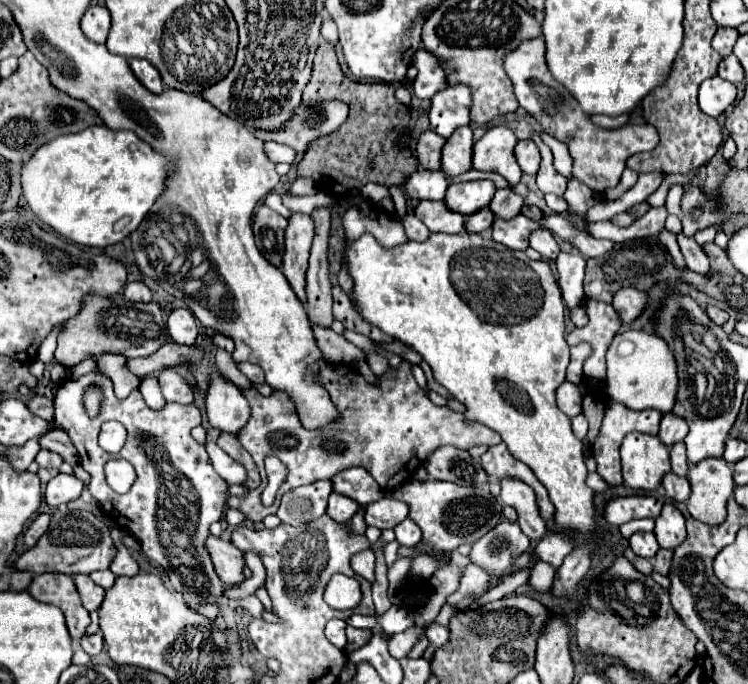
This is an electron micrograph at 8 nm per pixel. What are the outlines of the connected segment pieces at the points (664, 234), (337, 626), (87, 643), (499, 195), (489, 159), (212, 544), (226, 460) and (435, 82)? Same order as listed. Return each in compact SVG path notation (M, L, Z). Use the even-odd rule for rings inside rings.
M664 229L659 235L659 241L668 249L673 261L676 261L676 265L684 267L684 259L682 259L682 253L678 246L676 235Z
M332 619L326 625L326 637L338 649L344 649L346 647L346 633L344 633L344 629L346 629L346 623L342 619Z
M102 633L84 635L84 637L80 639L80 645L82 645L82 649L84 649L90 657L96 657L96 655L102 651L102 645L104 645L104 641L102 641Z
M498 189L490 203L490 209L500 219L512 219L522 211L522 205L524 205L524 199L520 195L516 195L510 189Z
M496 125L488 129L482 139L474 145L474 169L496 171L510 181L510 185L520 183L522 169L516 163L514 147L518 139L506 125Z
M210 537L206 541L206 547L210 551L210 557L214 561L216 573L220 575L220 579L228 585L240 585L244 581L244 553L240 553L240 549L236 549L232 543L222 541L218 537Z
M206 443L206 451L212 459L214 469L232 485L242 485L246 481L246 469L234 461L232 457L228 457L216 443Z
M418 49L414 55L414 65L418 67L418 77L414 81L414 93L420 99L430 99L438 89L446 89L448 87L448 75L446 69L442 65L442 61L426 51L426 49Z

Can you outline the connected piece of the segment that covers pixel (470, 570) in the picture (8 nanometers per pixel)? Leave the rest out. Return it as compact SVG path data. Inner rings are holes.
M468 565L460 575L460 585L454 591L454 595L448 595L448 603L450 605L460 603L470 593L482 595L482 593L486 593L488 583L490 583L490 575L484 569L480 569L476 565Z

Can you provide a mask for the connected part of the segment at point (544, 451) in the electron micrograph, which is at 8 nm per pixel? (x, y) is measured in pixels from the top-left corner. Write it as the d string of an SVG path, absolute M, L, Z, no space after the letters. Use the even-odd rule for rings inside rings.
M366 233L362 235L358 241L350 243L348 251L346 251L346 261L350 265L350 275L354 279L354 297L352 303L354 307L358 307L358 313L364 317L364 321L380 327L384 333L400 339L402 343L410 345L412 349L416 349L424 361L432 367L434 377L438 383L442 383L460 403L466 405L466 417L480 421L488 427L492 427L494 431L498 431L502 435L502 441L508 445L510 453L520 459L522 463L526 463L534 475L540 479L540 483L548 489L550 499L556 507L556 523L570 533L578 533L576 537L586 539L586 537L598 537L598 541L602 541L602 533L596 529L596 513L594 513L594 503L592 503L592 489L584 483L586 481L586 465L584 465L584 445L580 439L576 439L576 435L572 433L570 427L570 419L558 409L556 405L556 389L566 381L566 367L570 363L570 347L564 339L564 319L562 319L562 295L560 295L560 287L554 279L554 273L550 269L550 265L546 261L532 261L524 255L524 251L512 251L492 239L484 239L476 233L456 233L456 235L444 235L444 233L432 233L428 241L418 243L418 241L408 241L404 245L398 245L394 249L384 249L382 245L378 245L378 241Z

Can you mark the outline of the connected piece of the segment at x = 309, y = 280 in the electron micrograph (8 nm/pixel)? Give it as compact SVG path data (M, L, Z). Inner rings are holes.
M330 207L312 211L314 221L314 243L310 251L310 267L306 273L306 295L308 295L308 317L312 323L330 327L332 315L332 285L328 265L328 231L330 231Z

